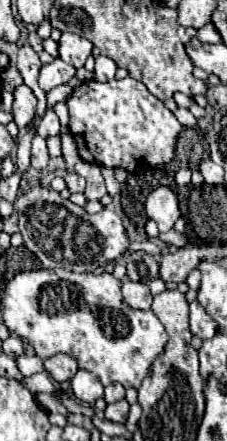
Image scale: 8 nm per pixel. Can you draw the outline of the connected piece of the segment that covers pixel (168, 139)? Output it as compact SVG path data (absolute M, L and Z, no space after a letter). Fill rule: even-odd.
M130 76L112 82L86 80L74 88L66 104L70 114L68 130L76 140L80 158L98 166L140 172L166 164L174 158L176 138L184 130L166 104Z

